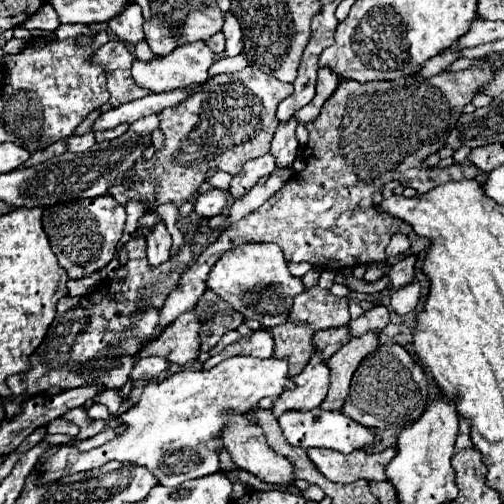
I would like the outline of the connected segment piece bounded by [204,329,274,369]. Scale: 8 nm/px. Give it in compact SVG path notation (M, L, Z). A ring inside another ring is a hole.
M258 329L258 331L254 331L248 337L240 337L236 343L228 345L222 353L210 357L204 363L204 367L210 369L210 367L218 365L220 361L224 361L228 357L234 357L234 355L252 355L252 357L266 359L266 357L272 355L272 351L274 351L274 337L270 335L268 329Z

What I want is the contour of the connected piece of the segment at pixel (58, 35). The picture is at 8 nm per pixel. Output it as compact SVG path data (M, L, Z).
M60 25L60 27L54 31L54 39L70 39L70 37L82 35L82 33L96 35L96 31L90 31L86 25Z

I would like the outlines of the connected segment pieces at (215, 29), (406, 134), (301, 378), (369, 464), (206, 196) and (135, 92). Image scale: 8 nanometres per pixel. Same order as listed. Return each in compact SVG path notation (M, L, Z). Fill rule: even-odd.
M202 7L200 11L192 11L188 13L188 17L182 23L182 31L180 31L180 41L182 43L190 43L190 41L206 41L208 37L216 35L222 31L222 19L224 19L224 11L220 11L218 7Z
M490 67L486 69L464 69L456 73L440 73L430 79L422 79L416 75L402 77L396 81L370 81L370 83L354 83L348 79L340 79L338 89L334 95L324 103L318 119L314 123L308 123L308 143L304 147L304 161L306 169L292 175L290 181L276 191L262 207L252 211L248 217L236 221L234 225L228 225L220 231L218 239L208 245L198 259L188 267L188 271L182 273L180 287L172 291L160 309L160 325L156 327L154 335L150 339L158 337L160 331L170 325L180 313L192 309L200 295L206 289L206 275L210 273L210 267L218 261L218 255L226 249L232 249L240 243L276 243L284 251L284 257L288 261L306 261L314 267L324 267L324 269L344 269L344 267L354 267L362 263L380 263L388 261L390 265L402 261L406 255L418 255L424 251L428 241L424 237L418 237L412 227L396 217L390 217L388 213L372 211L372 193L376 193L382 185L386 185L392 179L398 179L404 187L414 187L418 193L426 193L434 189L436 185L442 185L446 181L460 181L460 179L474 179L480 171L470 165L468 169L450 169L450 171L434 171L428 169L428 177L424 181L416 181L416 175L408 175L410 171L424 169L420 163L442 149L444 139L448 137L446 131L452 131L458 123L458 115L462 115L462 107L472 101L472 97L478 93L478 89L488 83L494 77L494 71ZM394 233L404 233L412 245L404 255L398 257L386 257L386 245Z
M312 355L306 369L298 377L294 377L296 387L284 391L274 401L272 413L278 417L280 413L290 411L290 409L310 411L310 409L318 407L322 403L322 399L326 397L328 377L330 377L330 369L328 369L326 361L322 359L322 355Z
M308 449L308 455L310 461L318 467L318 471L326 475L330 481L336 483L352 483L356 479L386 481L384 469L396 455L396 449L386 449L380 453L358 449L348 455L332 449Z
M212 187L197 197L194 212L202 218L209 219L226 207L228 197L230 197L228 189L214 189Z
M108 41L102 45L94 55L90 57L92 65L100 65L106 71L108 77L108 91L112 107L130 103L138 97L144 97L152 91L146 91L144 87L138 87L130 75L132 67L132 53L126 51L128 47L122 41Z

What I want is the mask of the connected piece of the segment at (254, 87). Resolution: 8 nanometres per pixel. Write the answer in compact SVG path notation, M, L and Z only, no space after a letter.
M244 69L240 73L218 75L214 79L208 79L204 85L204 91L208 91L210 95L196 93L196 95L188 97L184 103L180 103L178 107L164 109L162 113L158 113L162 133L166 135L164 149L156 151L150 161L138 159L136 165L110 187L108 193L118 203L126 203L128 199L140 199L146 203L146 207L150 211L154 211L154 207L158 207L160 203L166 203L166 201L174 201L176 205L182 205L184 201L196 199L196 191L200 189L206 173L212 167L228 171L230 175L236 175L242 169L244 161L260 157L266 151L270 151L270 141L272 141L274 131L278 127L276 107L282 99L292 95L294 87L292 87L292 83L282 83L282 81L262 73L260 69Z

